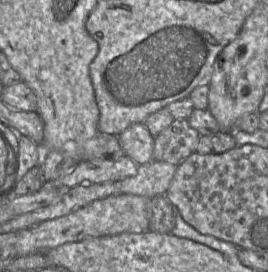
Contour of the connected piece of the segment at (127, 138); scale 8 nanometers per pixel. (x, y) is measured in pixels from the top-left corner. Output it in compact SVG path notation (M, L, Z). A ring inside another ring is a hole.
M143 122L130 125L118 138L126 156L132 158L138 165L154 161L155 137L150 134Z

